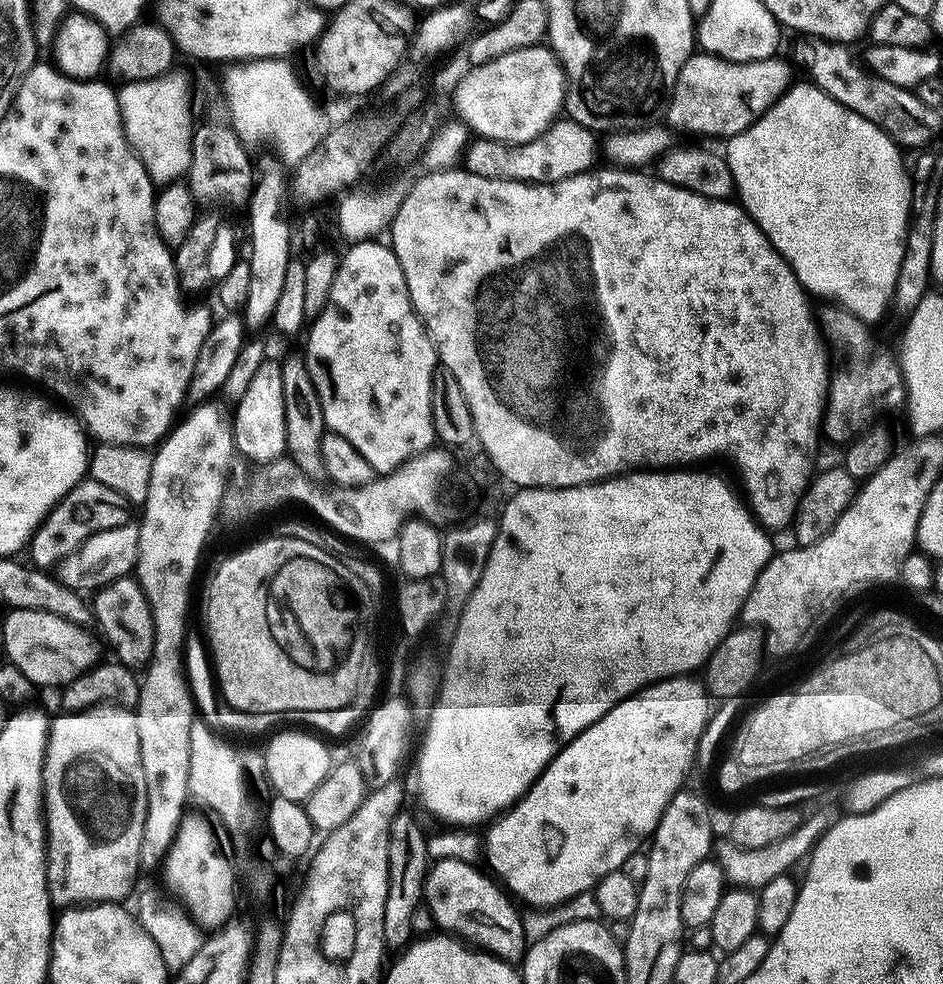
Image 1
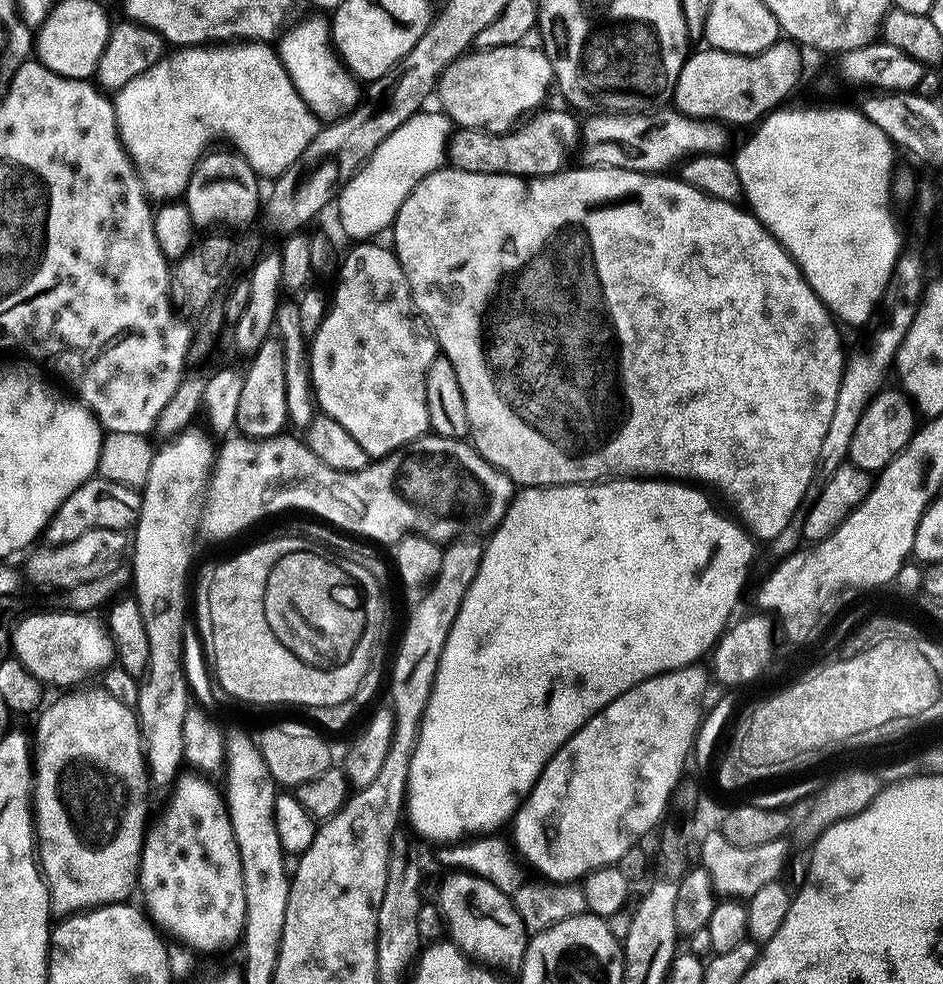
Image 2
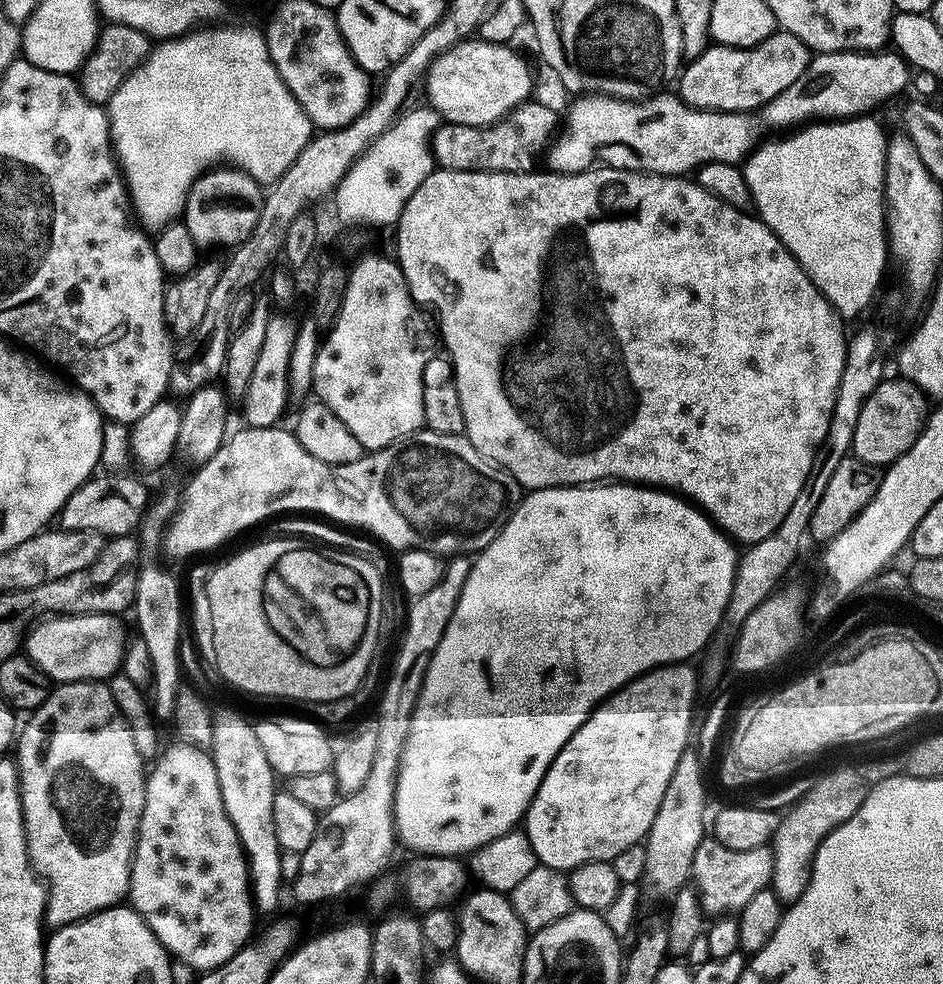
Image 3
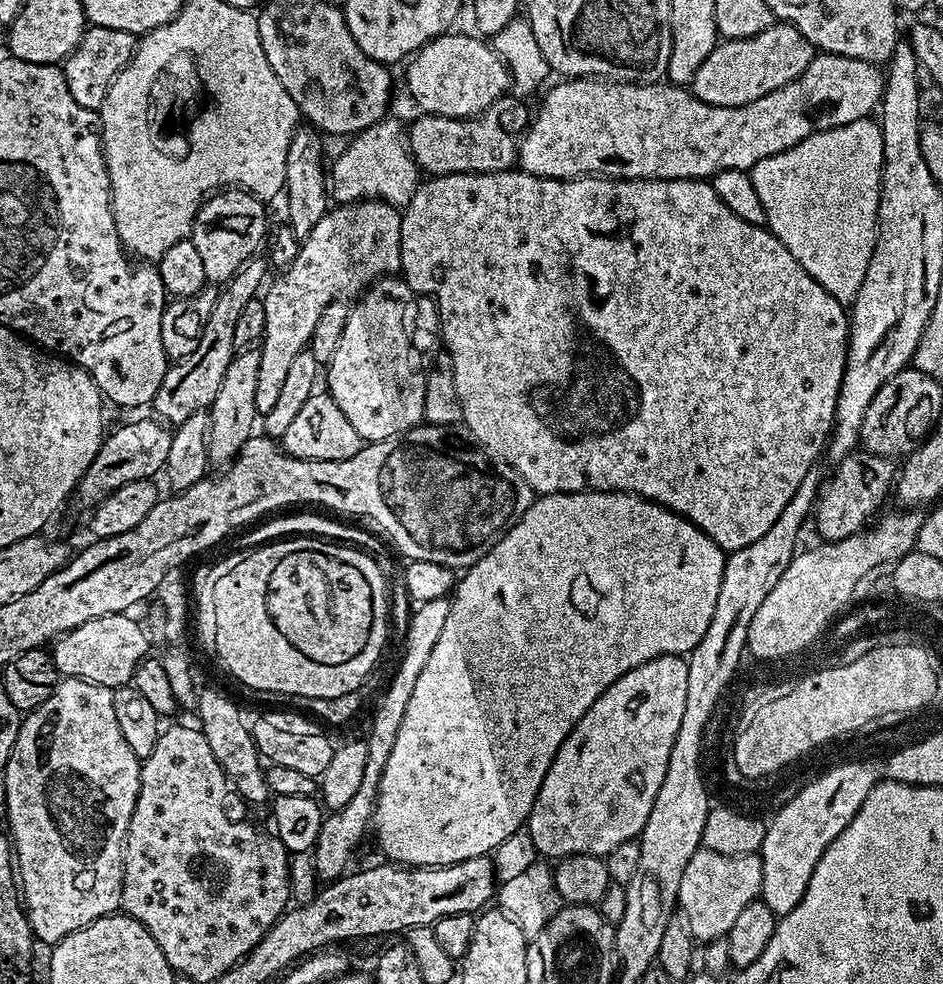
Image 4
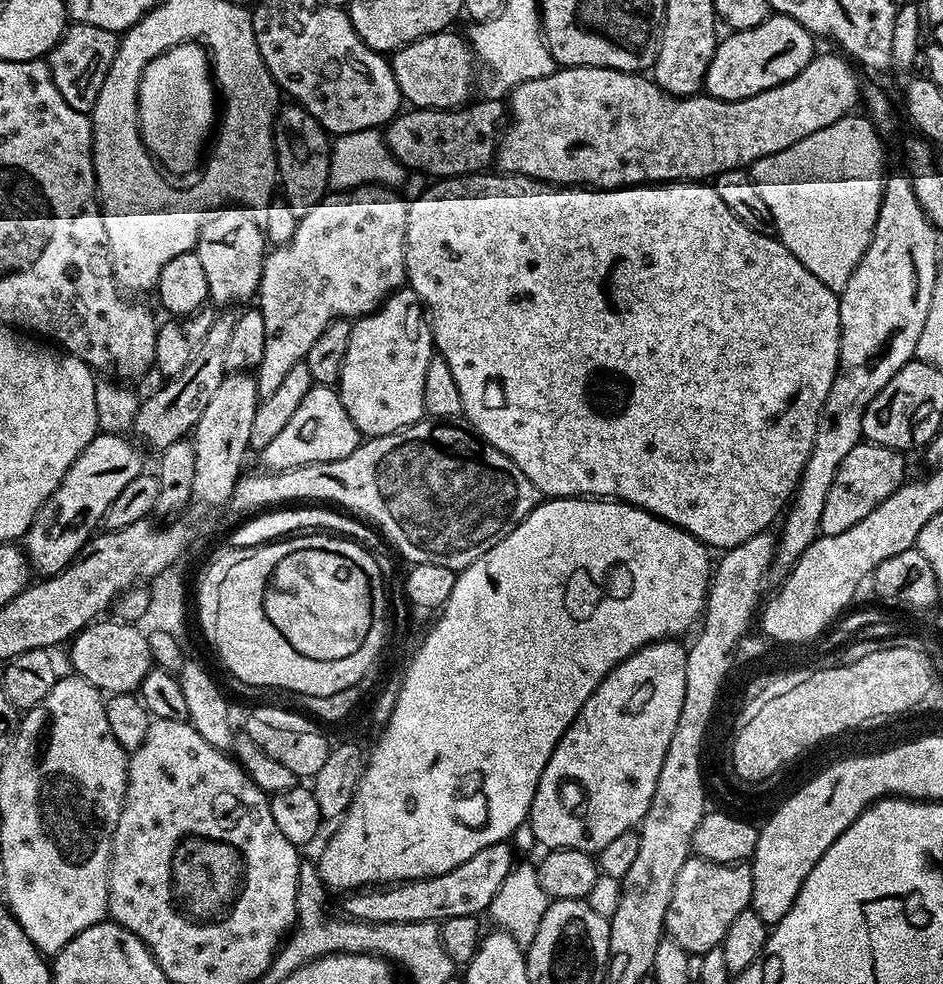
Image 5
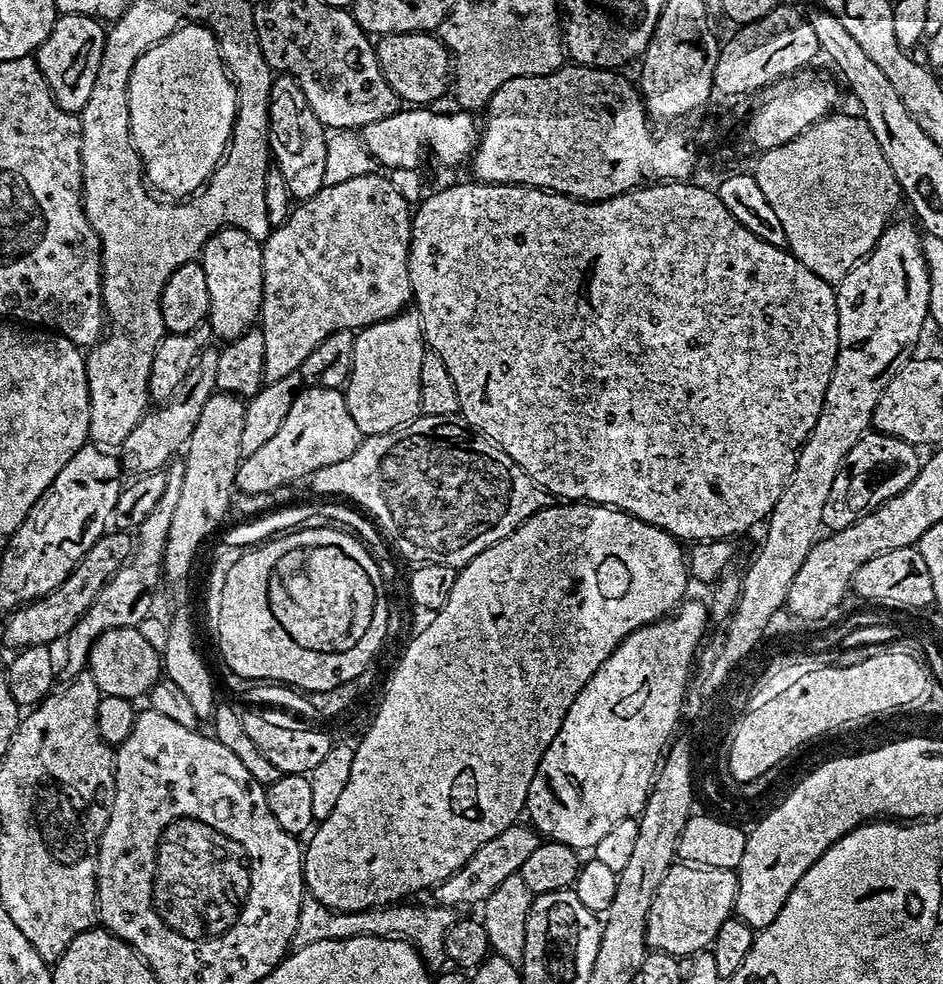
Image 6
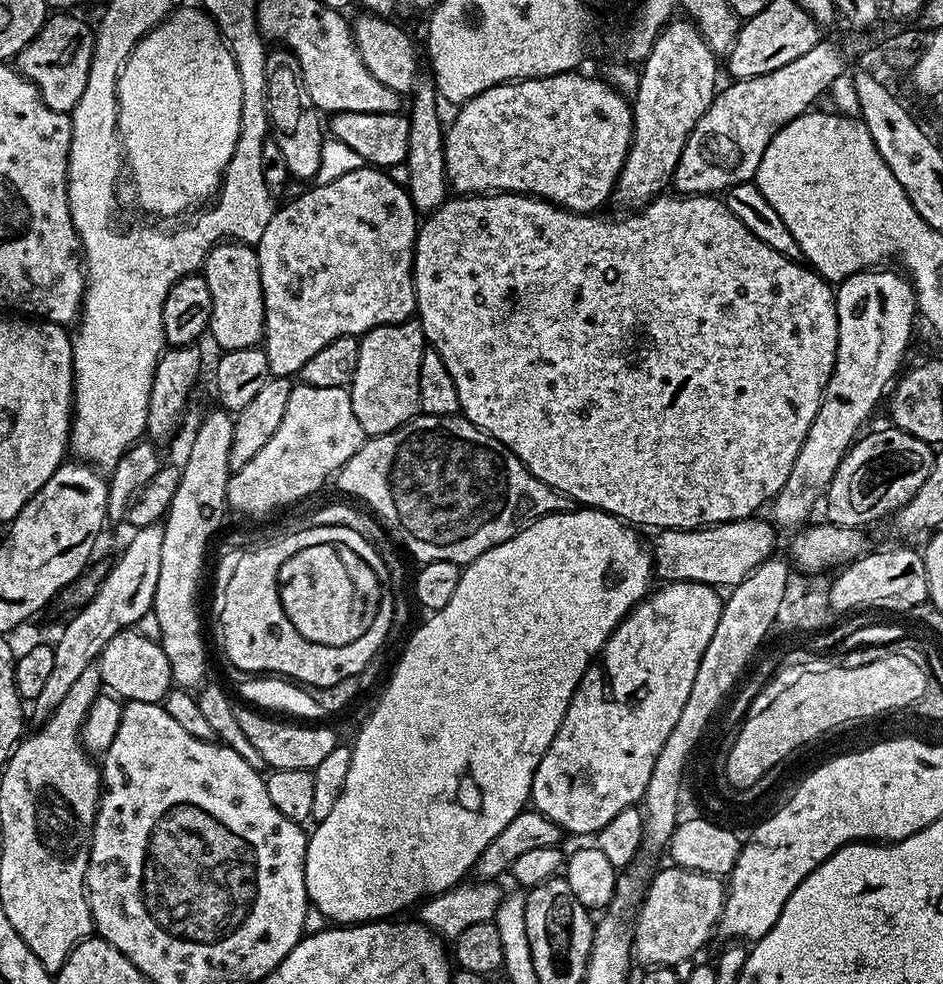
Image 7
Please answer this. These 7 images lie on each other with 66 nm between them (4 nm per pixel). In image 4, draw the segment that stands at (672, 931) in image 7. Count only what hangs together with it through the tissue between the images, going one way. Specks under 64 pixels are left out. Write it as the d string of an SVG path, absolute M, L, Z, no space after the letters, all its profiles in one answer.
M701 847L686 862L686 874L682 874L682 886L678 890L678 908L687 924L693 941L707 942L727 937L730 926L746 907L746 902L757 899L762 886L762 862L755 852L731 856L718 854Z

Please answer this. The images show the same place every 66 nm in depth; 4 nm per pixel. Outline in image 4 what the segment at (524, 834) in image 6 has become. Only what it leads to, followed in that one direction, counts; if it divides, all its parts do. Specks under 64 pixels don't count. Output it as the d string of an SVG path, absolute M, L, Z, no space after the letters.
M491 855L478 858L466 858L466 862L441 864L438 868L413 868L397 866L392 862L376 864L373 868L364 868L361 872L349 871L340 877L325 883L310 902L292 906L284 913L284 928L280 932L269 930L265 934L268 940L276 940L276 952L272 952L272 964L282 964L285 968L295 965L301 958L332 946L335 940L362 940L366 936L392 936L395 932L407 933L414 927L429 927L438 918L446 914L473 914L489 907L488 899L498 892L496 868L492 865Z

